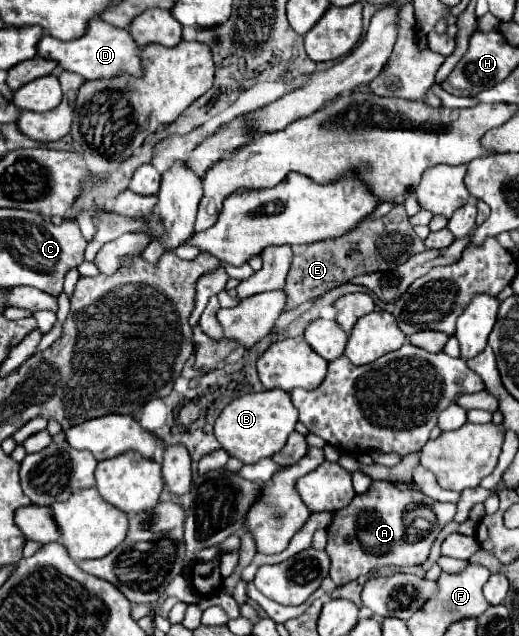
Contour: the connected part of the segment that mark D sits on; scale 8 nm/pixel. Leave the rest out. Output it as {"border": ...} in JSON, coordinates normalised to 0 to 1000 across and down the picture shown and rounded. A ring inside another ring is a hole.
{"border":[[[173,30],[158,58],[139,64],[112,64],[104,58],[85,55],[73,68],[73,86],[81,93],[108,96],[123,112],[146,115],[162,124],[197,124],[197,121],[224,121],[227,115],[243,112],[250,118],[274,118],[270,93],[266,93],[266,71],[254,64],[243,46],[216,42],[197,30]]]}

